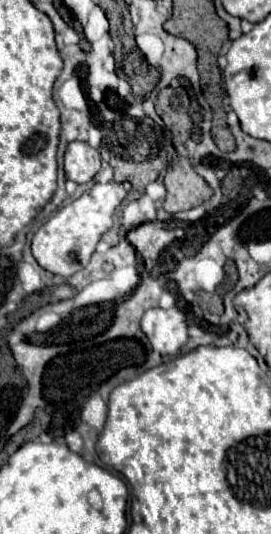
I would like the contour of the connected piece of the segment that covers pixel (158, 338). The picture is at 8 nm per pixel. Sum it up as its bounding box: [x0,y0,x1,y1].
[141,308,189,356]

